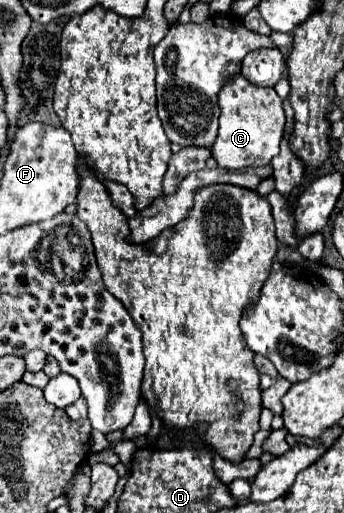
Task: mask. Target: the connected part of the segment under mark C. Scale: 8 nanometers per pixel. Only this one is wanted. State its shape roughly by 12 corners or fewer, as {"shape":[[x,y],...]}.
{"shape":[[237,75],[219,93],[221,169],[269,165],[285,113]]}

